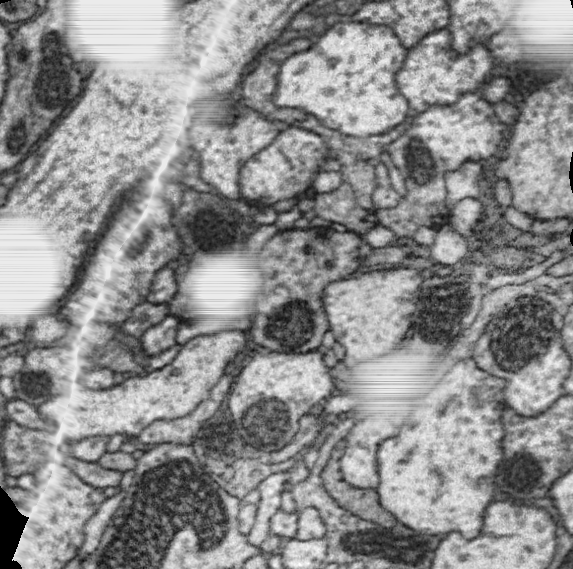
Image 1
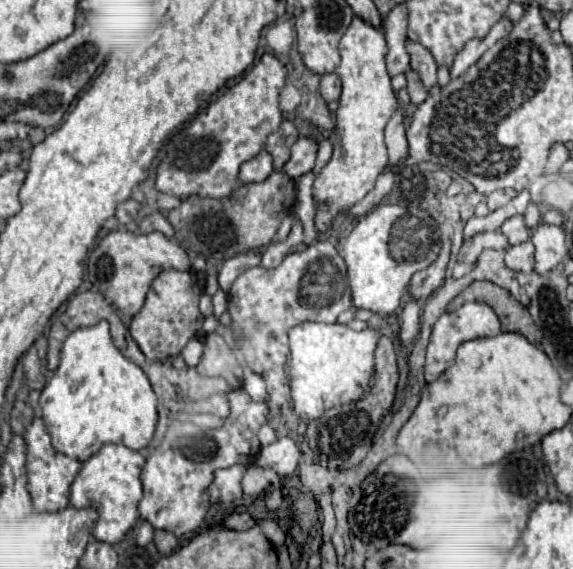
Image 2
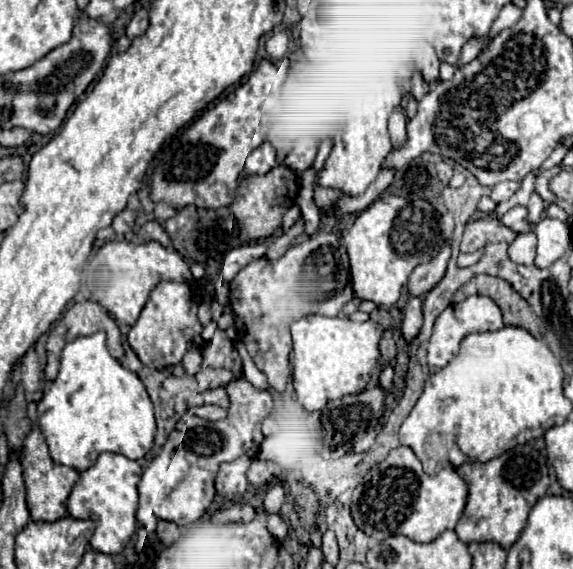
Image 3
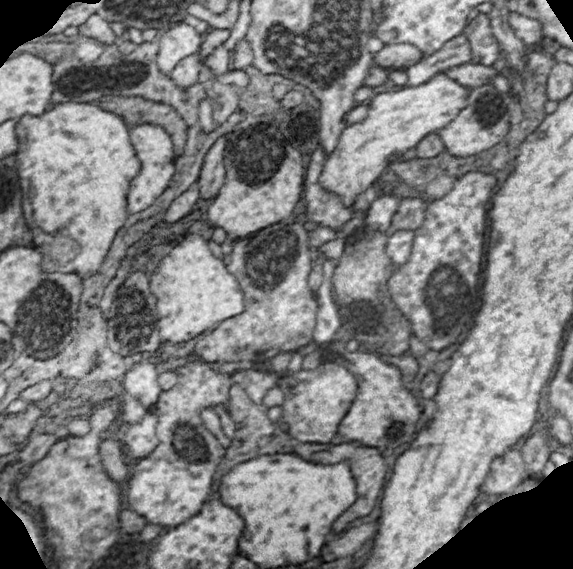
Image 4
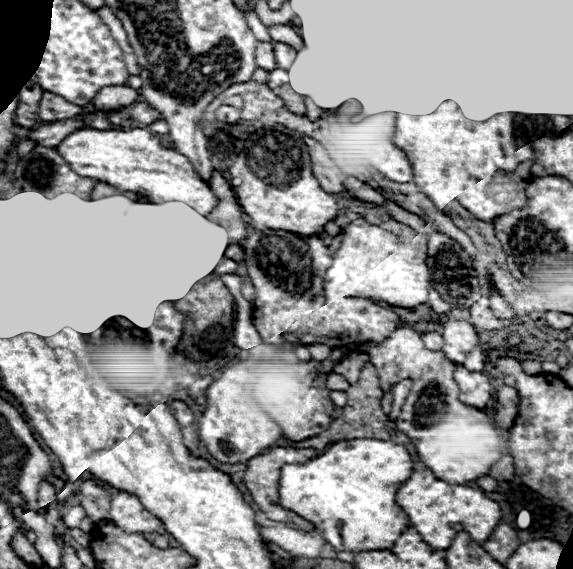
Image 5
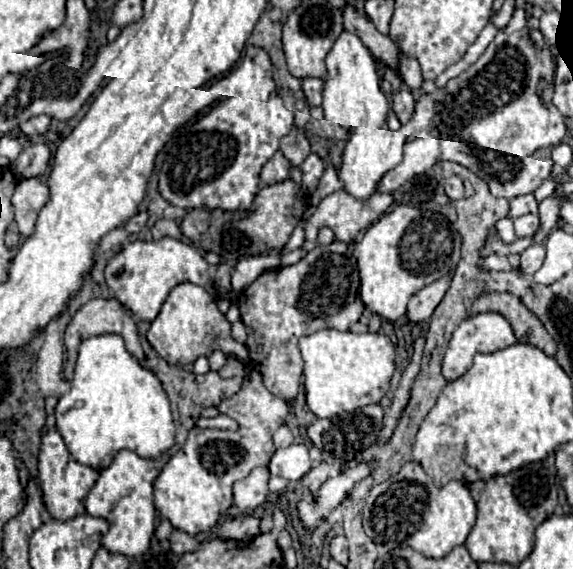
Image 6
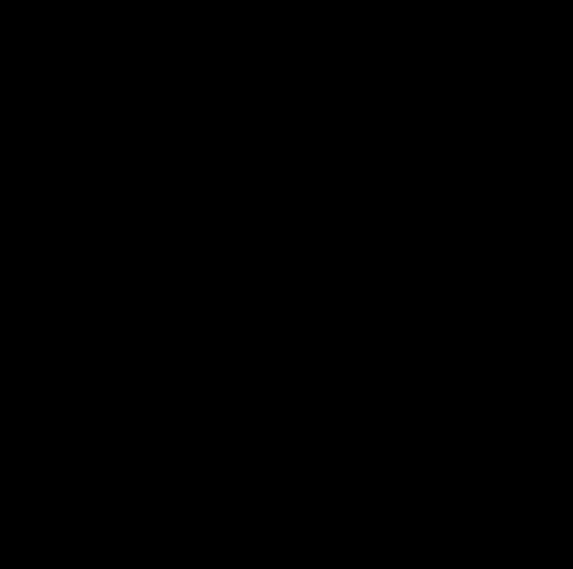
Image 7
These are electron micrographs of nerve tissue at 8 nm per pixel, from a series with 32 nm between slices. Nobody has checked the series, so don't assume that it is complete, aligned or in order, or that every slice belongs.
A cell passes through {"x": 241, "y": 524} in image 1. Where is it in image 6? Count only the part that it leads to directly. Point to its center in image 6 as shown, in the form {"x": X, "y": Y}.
{"x": 524, "y": 204}

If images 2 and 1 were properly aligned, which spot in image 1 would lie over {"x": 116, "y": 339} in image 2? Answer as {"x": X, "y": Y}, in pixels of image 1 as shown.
{"x": 297, "y": 111}

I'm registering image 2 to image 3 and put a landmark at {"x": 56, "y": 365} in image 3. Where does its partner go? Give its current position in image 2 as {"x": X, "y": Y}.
{"x": 59, "y": 357}

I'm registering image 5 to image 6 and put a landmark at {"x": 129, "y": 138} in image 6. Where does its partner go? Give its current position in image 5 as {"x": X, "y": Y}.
{"x": 85, "y": 410}

